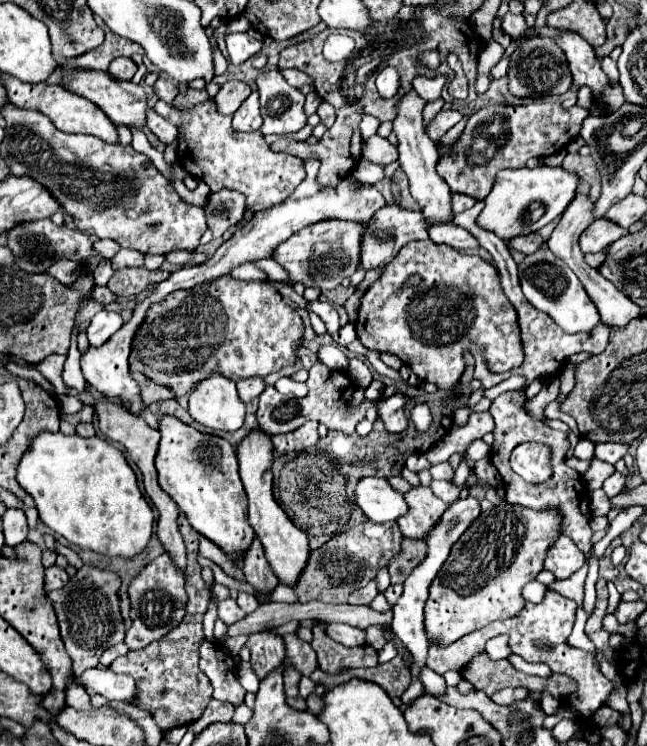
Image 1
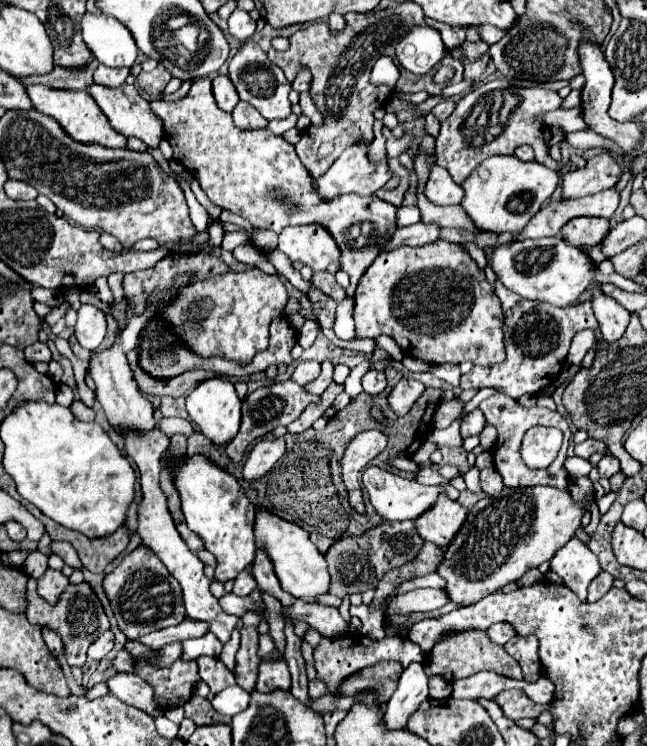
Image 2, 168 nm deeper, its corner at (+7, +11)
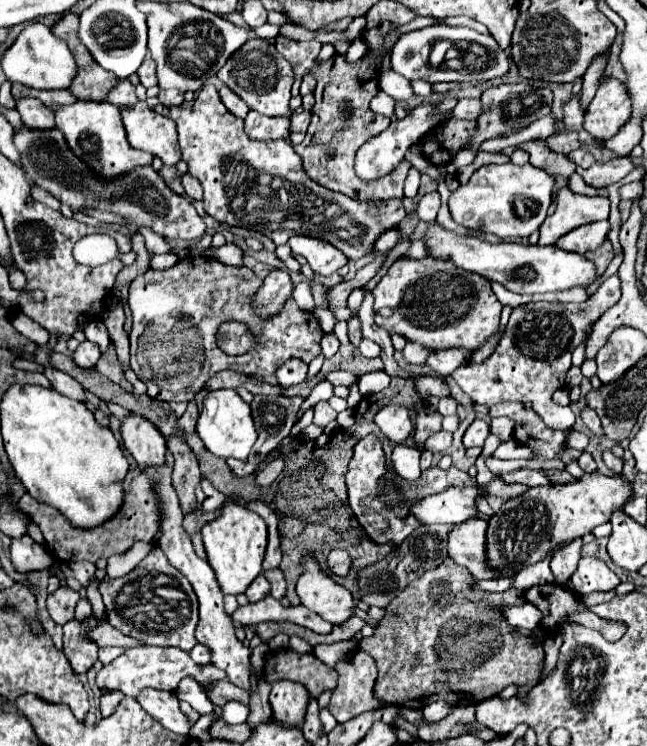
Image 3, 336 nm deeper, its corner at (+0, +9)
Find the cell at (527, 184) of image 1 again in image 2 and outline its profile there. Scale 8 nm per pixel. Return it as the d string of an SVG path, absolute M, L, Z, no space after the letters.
M492 156L472 170L468 180L462 182L464 200L460 206L472 218L478 230L502 234L518 234L526 228L528 220L540 210L540 206L552 196L558 186L556 170L550 170L542 164L522 162L516 156Z

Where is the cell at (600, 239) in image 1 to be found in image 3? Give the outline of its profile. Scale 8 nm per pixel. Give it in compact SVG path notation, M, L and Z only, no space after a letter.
M593 222L593 224L585 224L579 226L571 232L567 232L563 238L559 238L555 244L563 250L573 250L577 254L585 254L591 250L597 250L609 234L609 222Z

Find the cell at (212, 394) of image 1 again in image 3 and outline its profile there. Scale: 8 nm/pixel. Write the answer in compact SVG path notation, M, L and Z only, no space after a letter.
M213 390L203 400L203 410L197 422L197 434L201 436L203 444L209 452L213 452L219 458L247 458L251 452L251 446L257 440L257 432L253 426L249 404L243 402L243 398L235 390Z

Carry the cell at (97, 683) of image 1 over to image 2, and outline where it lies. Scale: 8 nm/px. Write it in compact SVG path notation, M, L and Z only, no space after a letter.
M114 674L108 680L108 688L122 702L126 702L150 716L162 716L162 710L154 702L152 686L148 686L138 674Z

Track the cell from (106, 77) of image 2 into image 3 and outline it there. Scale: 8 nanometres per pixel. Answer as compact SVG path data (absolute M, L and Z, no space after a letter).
M117 78L119 82L115 84L113 90L109 90L107 98L111 104L115 106L133 106L137 102L137 96L135 96L135 86L127 80L127 78Z

